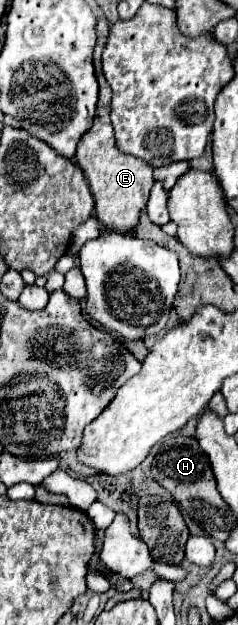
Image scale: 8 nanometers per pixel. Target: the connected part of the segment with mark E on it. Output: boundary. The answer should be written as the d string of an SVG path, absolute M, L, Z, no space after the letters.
M107 16L99 18L97 22L97 46L93 52L93 64L99 80L99 102L97 102L97 114L93 118L93 126L81 136L81 142L77 146L77 162L81 170L85 172L85 178L89 180L91 194L95 198L95 216L103 226L113 226L115 232L131 232L135 230L135 222L139 222L139 212L145 210L147 194L153 186L153 170L143 162L141 158L135 158L131 154L125 154L117 148L113 138L113 126L111 126L111 86L107 84L103 70L101 70L101 52L109 38L109 20Z

